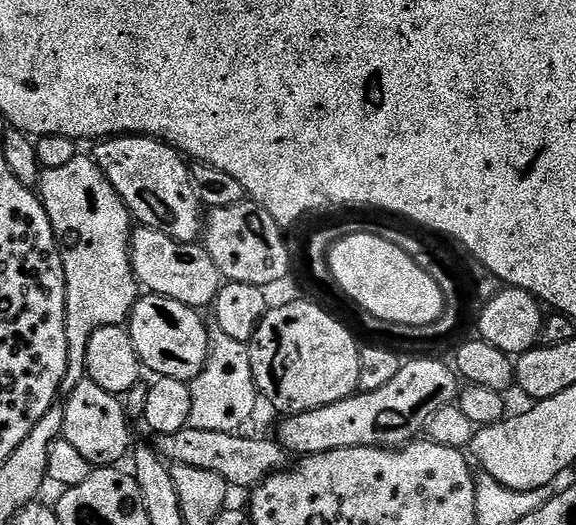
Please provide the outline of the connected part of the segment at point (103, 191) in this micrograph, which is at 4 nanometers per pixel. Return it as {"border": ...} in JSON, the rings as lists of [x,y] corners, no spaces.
{"border":[[[90,157],[68,161],[64,169],[43,170],[40,198],[64,265],[68,369],[58,393],[65,397],[86,378],[86,354],[92,333],[98,327],[123,326],[140,298],[140,284],[130,264],[132,216],[108,177]]]}

